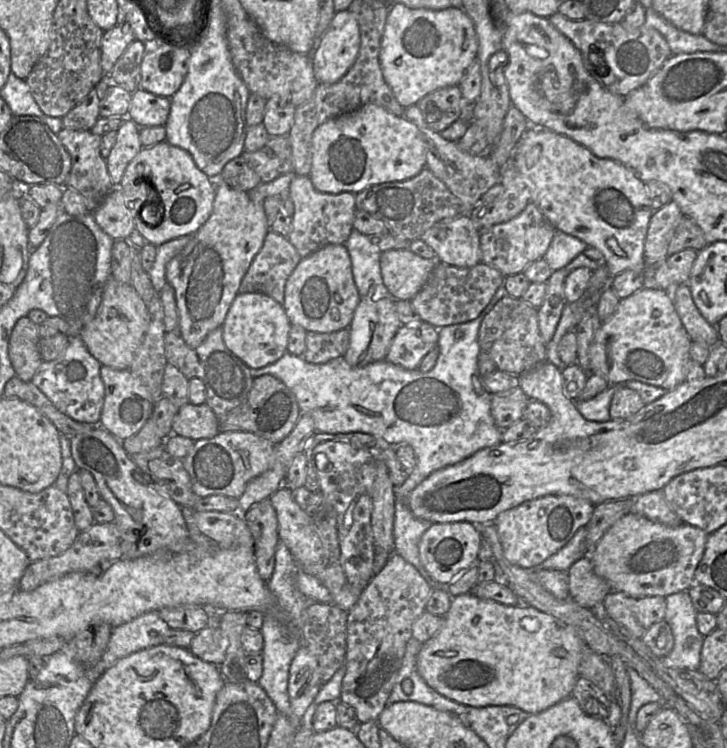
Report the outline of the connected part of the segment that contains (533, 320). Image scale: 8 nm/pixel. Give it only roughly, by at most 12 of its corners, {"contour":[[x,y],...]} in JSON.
{"contour":[[509,295],[478,342],[496,369],[520,376],[546,361],[538,308]]}

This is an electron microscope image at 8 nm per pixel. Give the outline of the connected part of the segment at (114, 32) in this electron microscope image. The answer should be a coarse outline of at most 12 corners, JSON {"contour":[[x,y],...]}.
{"contour":[[129,24],[115,25],[101,39],[106,76],[134,40]]}

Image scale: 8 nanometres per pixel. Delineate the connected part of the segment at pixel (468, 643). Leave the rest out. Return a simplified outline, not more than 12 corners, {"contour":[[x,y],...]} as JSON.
{"contour":[[460,595],[421,643],[429,687],[535,715],[585,647],[533,607]]}

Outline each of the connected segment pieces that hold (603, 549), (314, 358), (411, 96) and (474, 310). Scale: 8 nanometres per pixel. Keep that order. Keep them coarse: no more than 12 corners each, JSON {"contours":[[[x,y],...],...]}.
{"contours":[[[628,513],[591,550],[634,598],[688,591],[708,535]],[[348,328],[330,333],[307,332],[302,357],[327,363],[348,349]],[[390,4],[379,62],[404,108],[459,85],[463,8]],[[438,262],[411,305],[435,328],[480,315],[505,276]]]}

